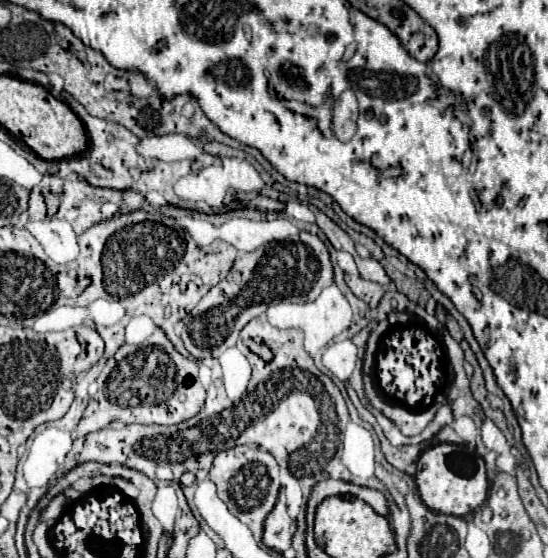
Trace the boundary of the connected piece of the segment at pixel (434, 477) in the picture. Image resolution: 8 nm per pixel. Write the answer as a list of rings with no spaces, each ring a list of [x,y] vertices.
[[[435,444],[433,448],[425,450],[417,460],[415,480],[421,500],[431,510],[453,516],[467,516],[469,512],[477,510],[485,502],[489,490],[483,458],[465,444]]]

